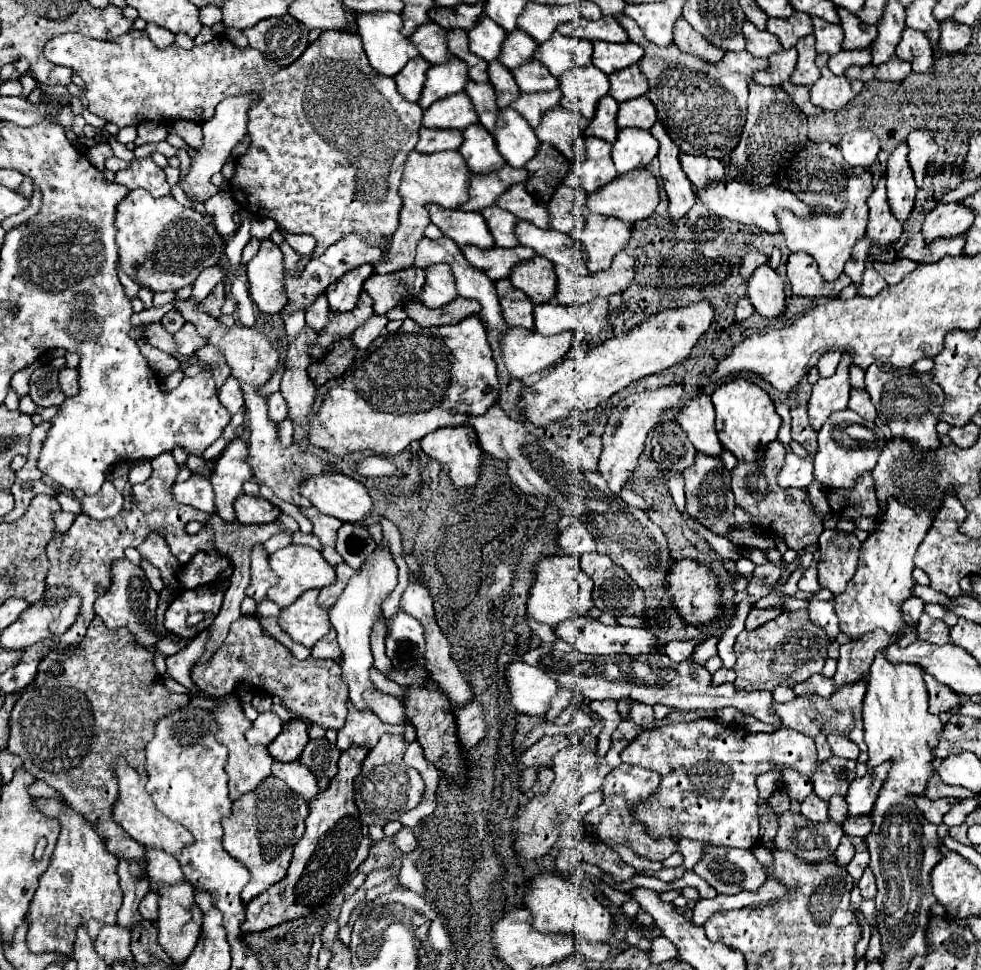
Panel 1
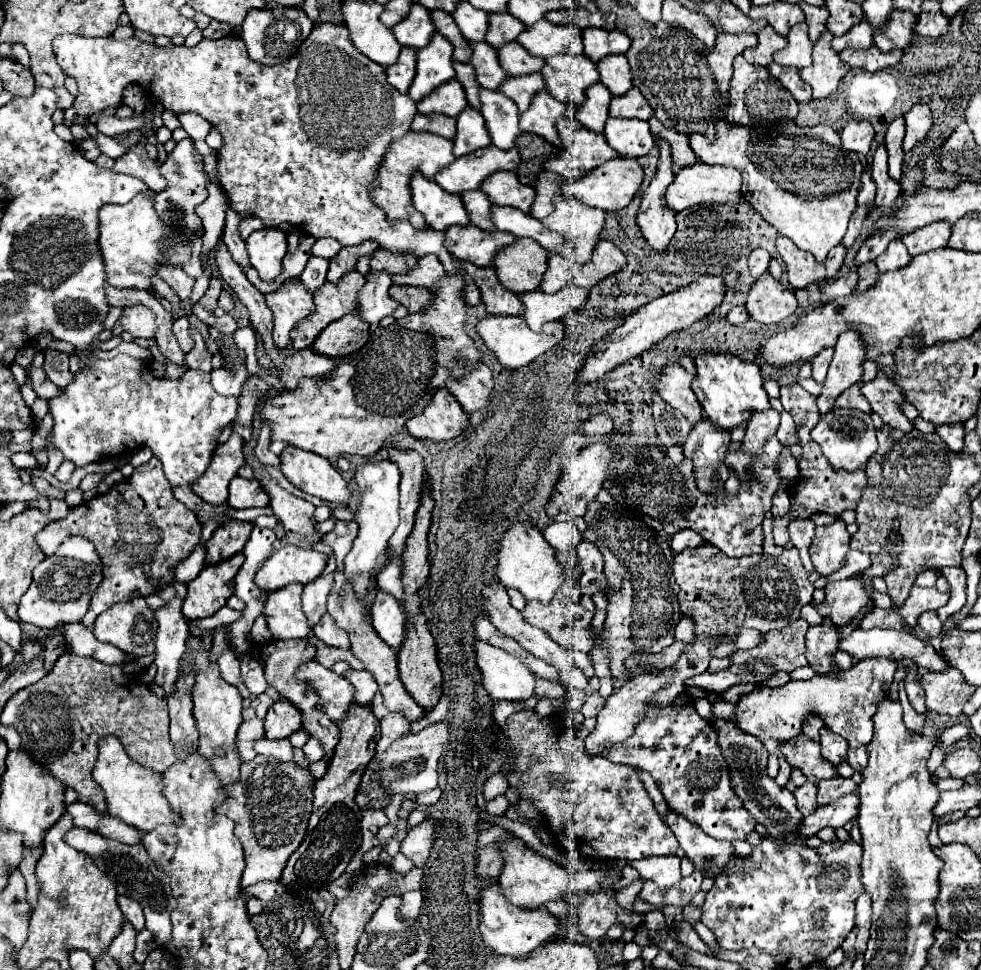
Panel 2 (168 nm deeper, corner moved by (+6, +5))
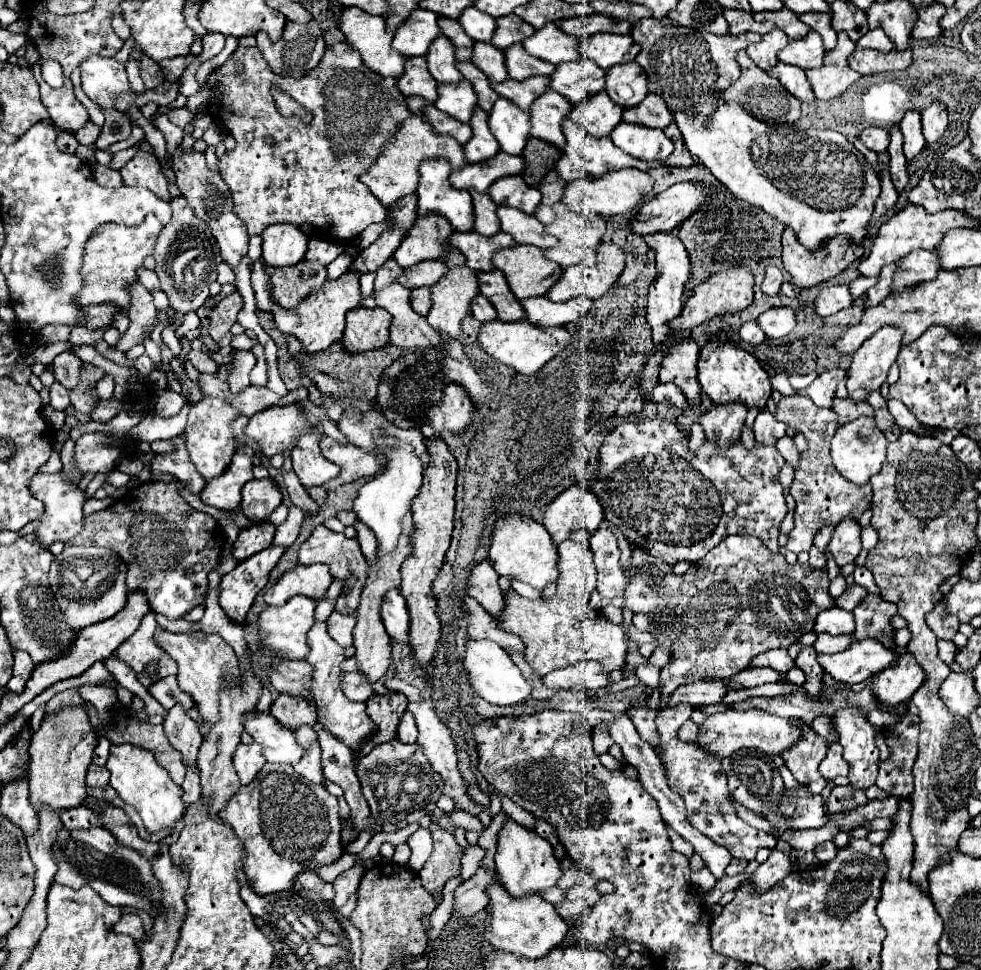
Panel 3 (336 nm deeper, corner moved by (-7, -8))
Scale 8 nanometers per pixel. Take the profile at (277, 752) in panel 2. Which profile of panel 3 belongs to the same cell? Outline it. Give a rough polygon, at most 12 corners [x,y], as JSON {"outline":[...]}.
{"outline":[[245,713],[245,731],[269,763],[295,763],[303,749],[269,713]]}

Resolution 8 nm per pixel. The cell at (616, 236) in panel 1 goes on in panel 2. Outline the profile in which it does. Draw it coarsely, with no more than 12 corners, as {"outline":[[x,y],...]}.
{"outline":[[556,196],[544,226],[574,244],[588,264],[604,230],[604,212]]}

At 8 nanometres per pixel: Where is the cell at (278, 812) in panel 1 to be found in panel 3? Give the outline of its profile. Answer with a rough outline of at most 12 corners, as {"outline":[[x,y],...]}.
{"outline":[[265,763],[219,817],[259,895],[343,855],[337,799]]}

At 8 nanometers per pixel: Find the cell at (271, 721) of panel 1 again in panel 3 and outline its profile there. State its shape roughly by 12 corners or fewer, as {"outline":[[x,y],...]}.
{"outline":[[241,743],[233,765],[241,785],[263,767],[263,747]]}

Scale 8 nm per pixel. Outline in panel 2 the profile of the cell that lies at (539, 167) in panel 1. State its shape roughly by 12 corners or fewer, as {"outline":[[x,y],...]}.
{"outline":[[522,134],[516,148],[522,156],[516,176],[534,186],[544,164],[558,154],[550,142]]}

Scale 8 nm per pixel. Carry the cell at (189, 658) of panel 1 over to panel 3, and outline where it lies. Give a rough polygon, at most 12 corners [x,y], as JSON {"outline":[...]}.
{"outline":[[171,633],[155,643],[177,667],[207,735],[219,721],[221,675],[239,675],[235,651],[219,635]]}

